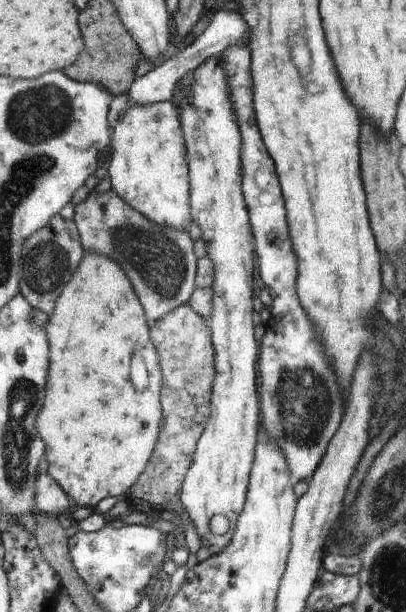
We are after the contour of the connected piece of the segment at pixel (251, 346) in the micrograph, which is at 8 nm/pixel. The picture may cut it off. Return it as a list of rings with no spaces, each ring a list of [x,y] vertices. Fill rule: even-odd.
[[[211,57],[205,60],[201,66],[193,71],[193,82],[187,88],[179,87],[174,102],[179,103],[182,108],[183,132],[186,136],[187,156],[190,158],[190,179],[191,179],[191,218],[194,227],[198,232],[198,236],[203,239],[206,245],[206,254],[211,258],[214,268],[214,281],[211,285],[213,290],[213,312],[211,312],[211,332],[214,333],[214,352],[219,352],[219,384],[215,384],[215,412],[211,412],[211,424],[207,425],[207,432],[203,433],[203,440],[198,440],[197,450],[194,452],[193,466],[190,467],[189,474],[186,475],[185,482],[182,483],[179,498],[183,504],[183,509],[187,512],[189,522],[196,528],[197,534],[200,536],[201,544],[210,552],[210,556],[219,554],[221,550],[225,550],[225,546],[231,542],[231,537],[235,532],[237,519],[241,514],[243,502],[246,501],[246,492],[250,472],[253,470],[255,455],[257,454],[258,434],[259,434],[259,398],[257,398],[257,360],[261,358],[259,348],[257,348],[257,340],[253,334],[253,225],[250,223],[249,205],[246,203],[245,193],[242,189],[242,131],[239,128],[237,113],[234,109],[234,103],[231,100],[230,81],[227,76],[225,65],[222,64],[222,58]],[[215,514],[223,514],[229,520],[229,529],[223,535],[215,535],[209,529],[209,520]]]

